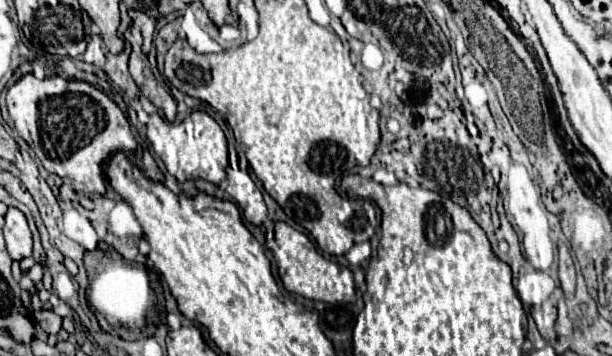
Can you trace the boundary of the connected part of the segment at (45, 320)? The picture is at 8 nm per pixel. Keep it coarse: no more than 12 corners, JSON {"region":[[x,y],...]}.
{"region":[[40,309],[32,313],[34,321],[46,333],[62,329],[62,317]]}

